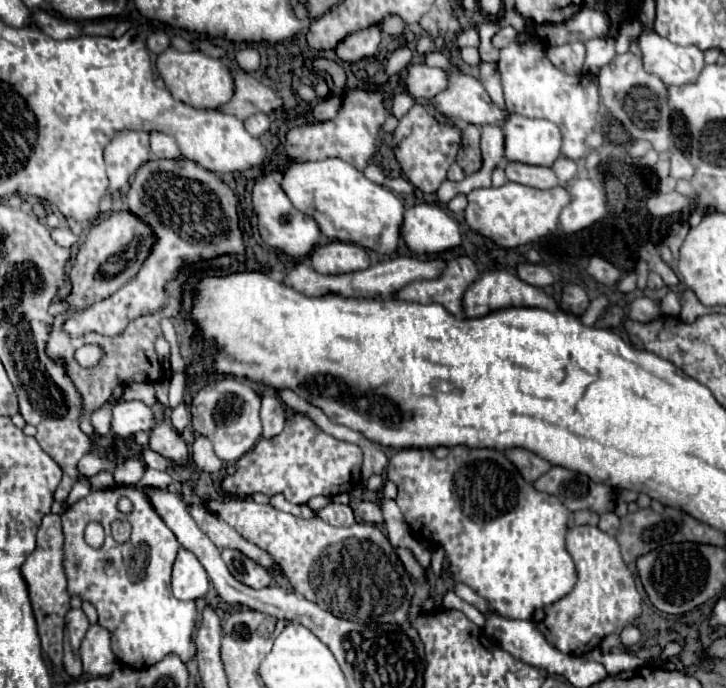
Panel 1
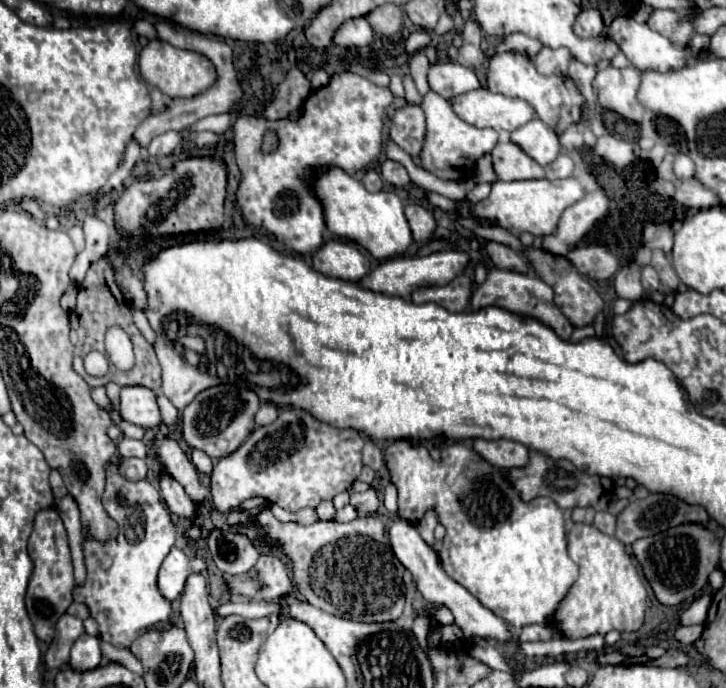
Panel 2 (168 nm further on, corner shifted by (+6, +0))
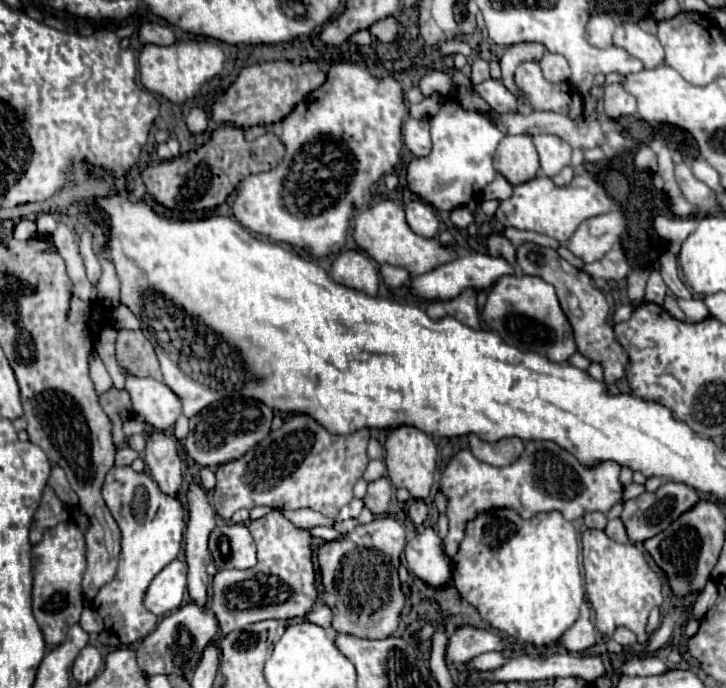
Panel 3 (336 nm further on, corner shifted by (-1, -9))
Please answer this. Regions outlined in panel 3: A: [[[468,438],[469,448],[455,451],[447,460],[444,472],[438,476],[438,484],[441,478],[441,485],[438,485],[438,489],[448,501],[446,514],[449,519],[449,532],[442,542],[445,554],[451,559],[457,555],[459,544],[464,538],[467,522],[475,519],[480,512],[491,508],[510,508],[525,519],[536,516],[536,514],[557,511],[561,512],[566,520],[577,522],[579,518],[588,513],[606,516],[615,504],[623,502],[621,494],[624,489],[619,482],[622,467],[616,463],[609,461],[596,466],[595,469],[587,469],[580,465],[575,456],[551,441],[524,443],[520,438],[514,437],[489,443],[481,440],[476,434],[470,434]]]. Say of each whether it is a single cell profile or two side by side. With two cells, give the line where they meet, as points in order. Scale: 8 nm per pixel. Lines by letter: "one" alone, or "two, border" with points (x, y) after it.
A: two, border (524, 443), (524, 450), (518, 458), (503, 466), (480, 461), (469, 448)

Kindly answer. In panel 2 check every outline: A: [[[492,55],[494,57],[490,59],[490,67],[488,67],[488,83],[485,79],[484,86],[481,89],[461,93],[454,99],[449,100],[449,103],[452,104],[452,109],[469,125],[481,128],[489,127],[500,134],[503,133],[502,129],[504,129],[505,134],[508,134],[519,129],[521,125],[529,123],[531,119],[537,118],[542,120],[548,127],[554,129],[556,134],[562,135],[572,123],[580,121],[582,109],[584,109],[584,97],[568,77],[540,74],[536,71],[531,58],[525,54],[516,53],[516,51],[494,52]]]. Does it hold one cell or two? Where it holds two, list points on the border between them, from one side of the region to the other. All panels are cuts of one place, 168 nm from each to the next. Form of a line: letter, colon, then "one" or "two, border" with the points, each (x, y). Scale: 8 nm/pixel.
A: two, border (484, 87), (492, 92), (525, 100), (532, 107), (537, 117)

